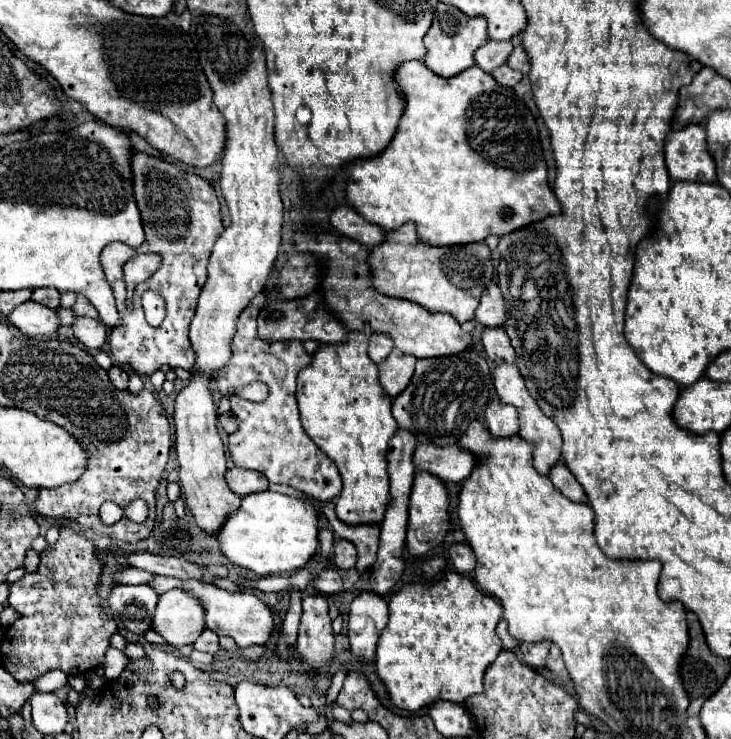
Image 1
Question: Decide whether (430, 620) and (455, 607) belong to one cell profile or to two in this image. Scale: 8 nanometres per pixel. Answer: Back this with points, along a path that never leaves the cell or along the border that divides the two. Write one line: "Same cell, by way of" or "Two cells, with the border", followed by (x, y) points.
Same cell, by way of (436, 612), (444, 613)

